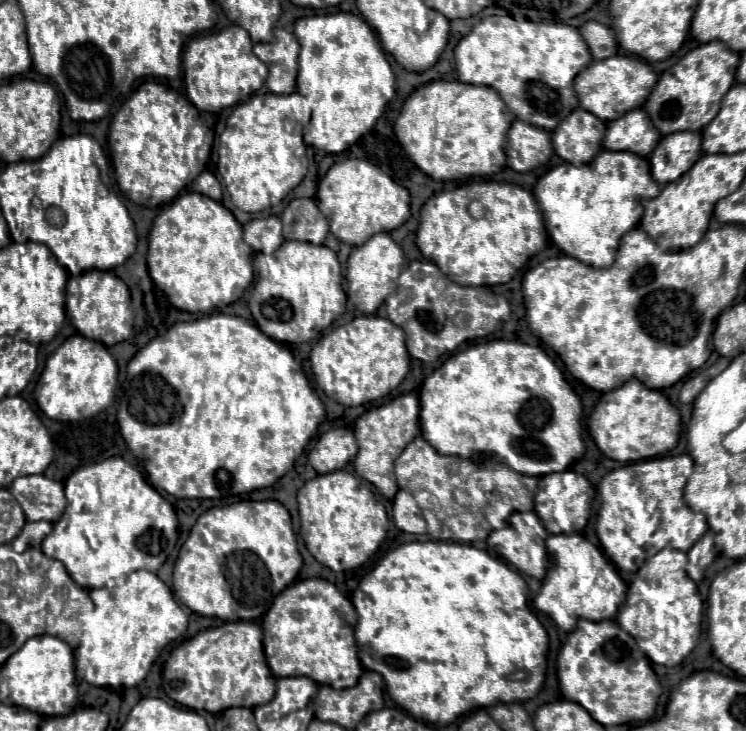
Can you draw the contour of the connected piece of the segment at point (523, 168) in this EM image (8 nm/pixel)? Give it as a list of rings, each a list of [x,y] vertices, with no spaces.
[[[514,120],[506,134],[506,148],[518,152],[516,158],[508,158],[508,166],[516,172],[528,172],[550,160],[552,138],[548,130]]]

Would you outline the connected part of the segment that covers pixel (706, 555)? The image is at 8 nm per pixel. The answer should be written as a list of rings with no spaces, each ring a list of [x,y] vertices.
[[[708,530],[690,550],[688,550],[688,576],[694,582],[700,582],[704,576],[704,570],[714,562],[716,548],[714,548],[714,532]]]

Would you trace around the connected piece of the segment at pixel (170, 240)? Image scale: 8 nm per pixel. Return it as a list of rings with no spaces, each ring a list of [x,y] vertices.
[[[182,192],[154,220],[148,242],[148,272],[152,282],[168,296],[170,304],[186,312],[210,312],[236,302],[252,284],[252,248],[242,238],[242,226],[220,202],[198,192]]]

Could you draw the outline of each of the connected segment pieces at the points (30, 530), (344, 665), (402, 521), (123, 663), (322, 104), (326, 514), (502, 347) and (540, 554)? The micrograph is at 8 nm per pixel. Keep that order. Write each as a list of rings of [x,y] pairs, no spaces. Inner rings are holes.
[[[26,522],[22,536],[28,540],[28,546],[41,550],[42,540],[50,534],[50,530],[52,530],[52,522]]]
[[[308,578],[290,584],[262,619],[263,646],[274,676],[308,676],[332,688],[356,686],[364,668],[354,642],[356,610],[328,580]]]
[[[400,490],[394,498],[394,524],[404,530],[404,532],[412,532],[412,534],[428,534],[428,522],[426,518],[422,518],[422,512],[414,500],[414,496],[410,492]]]
[[[148,570],[132,572],[122,586],[112,590],[90,590],[90,598],[94,610],[74,658],[76,676],[92,686],[130,688],[140,684],[162,650],[170,642],[182,638],[188,628],[188,614],[176,604],[172,590]]]
[[[352,12],[300,18],[294,24],[294,34],[300,42],[296,82],[300,110],[294,110],[292,118],[302,124],[304,142],[308,146],[332,154],[344,152],[376,124],[384,106],[394,96],[392,68],[370,26]],[[304,96],[310,102],[311,118]]]
[[[336,470],[330,474],[308,480],[298,490],[300,534],[310,554],[324,566],[338,570],[354,570],[370,560],[378,550],[388,530],[388,516],[384,506],[376,500],[368,484],[346,472]]]
[[[492,340],[452,354],[424,380],[420,390],[420,428],[422,436],[430,442],[430,446],[434,446],[434,450],[460,458],[486,454],[524,476],[562,472],[584,456],[580,418],[580,398],[566,382],[556,362],[540,346],[516,340]]]
[[[514,512],[502,530],[492,530],[488,536],[488,548],[500,558],[510,562],[520,572],[542,580],[546,576],[546,538],[548,532],[534,512]]]

